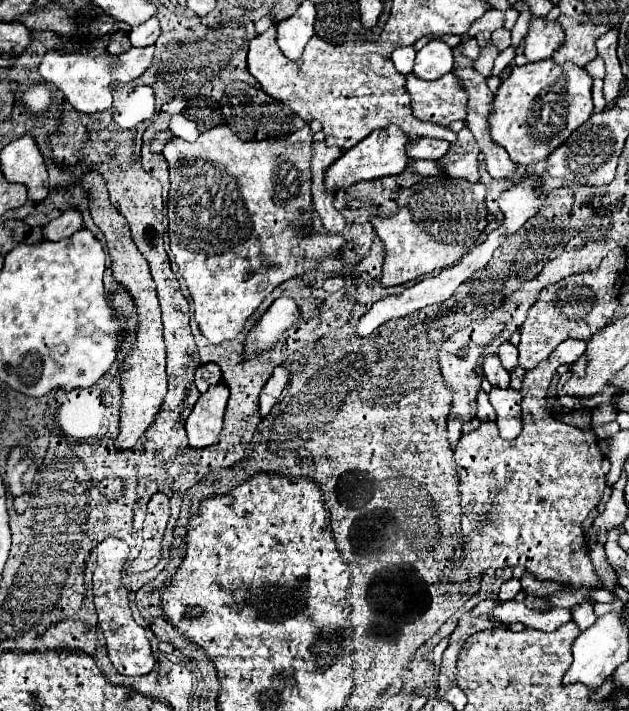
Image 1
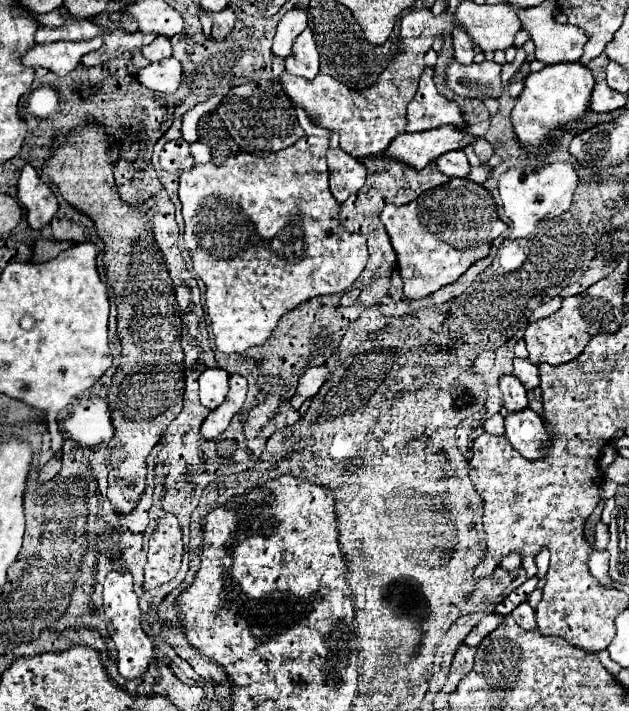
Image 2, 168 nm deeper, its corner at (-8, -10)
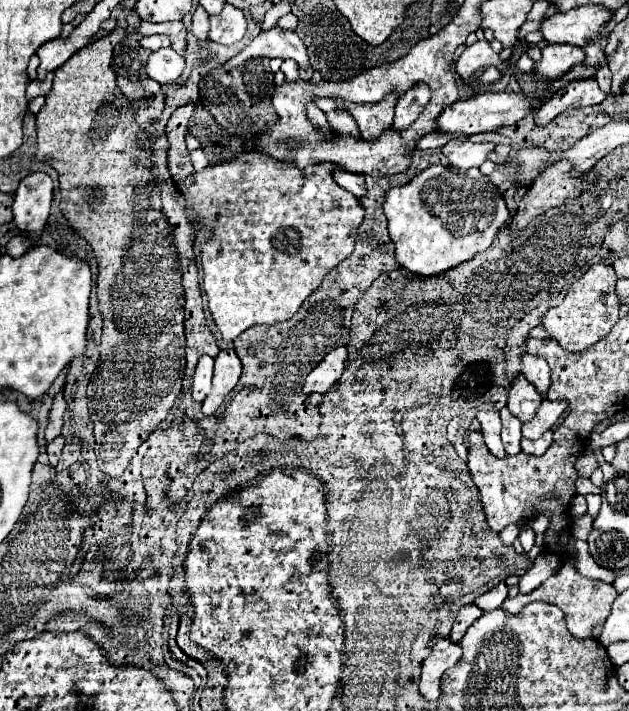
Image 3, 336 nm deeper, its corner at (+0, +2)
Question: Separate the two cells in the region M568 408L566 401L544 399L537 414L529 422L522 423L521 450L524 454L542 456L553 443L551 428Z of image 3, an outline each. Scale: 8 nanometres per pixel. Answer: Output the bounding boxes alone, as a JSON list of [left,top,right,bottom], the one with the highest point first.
[[522,398,567,440],[521,429,554,456]]

